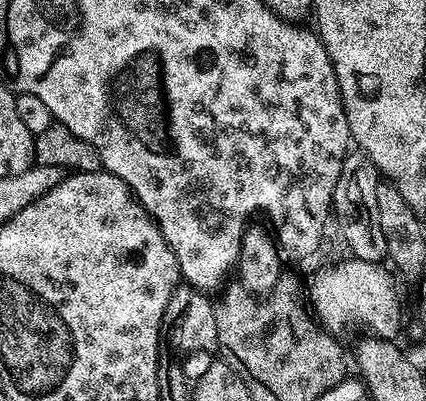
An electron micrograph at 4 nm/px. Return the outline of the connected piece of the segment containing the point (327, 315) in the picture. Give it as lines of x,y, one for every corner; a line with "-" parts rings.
352,256
346,259
346,262
337,262
314,276
311,306
316,317
333,332
352,322
362,322
370,335
396,339
396,334
401,330
401,294
393,279
394,271
379,262
368,262

